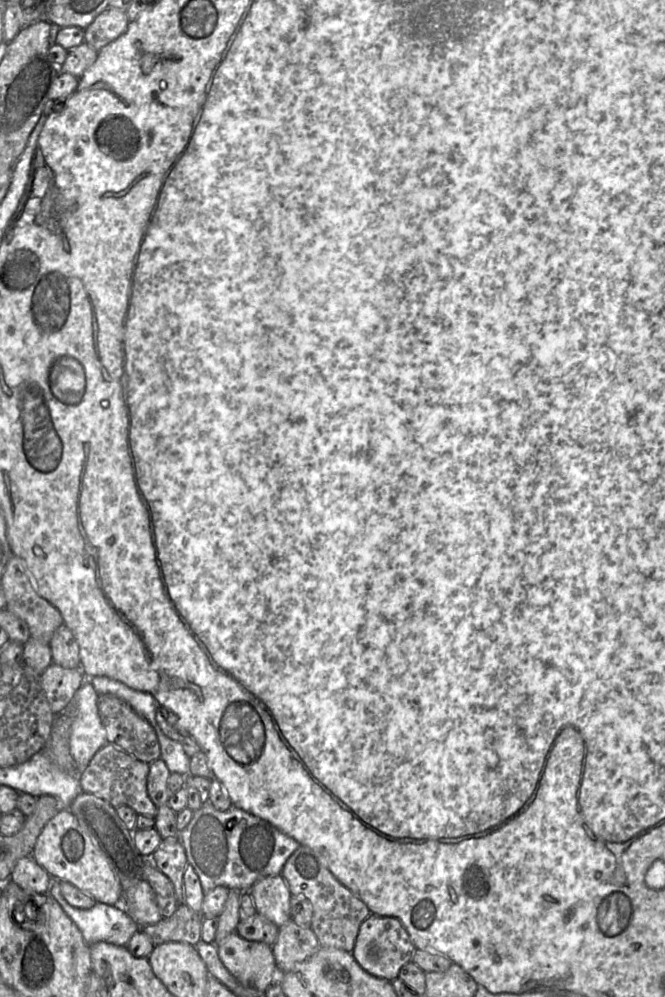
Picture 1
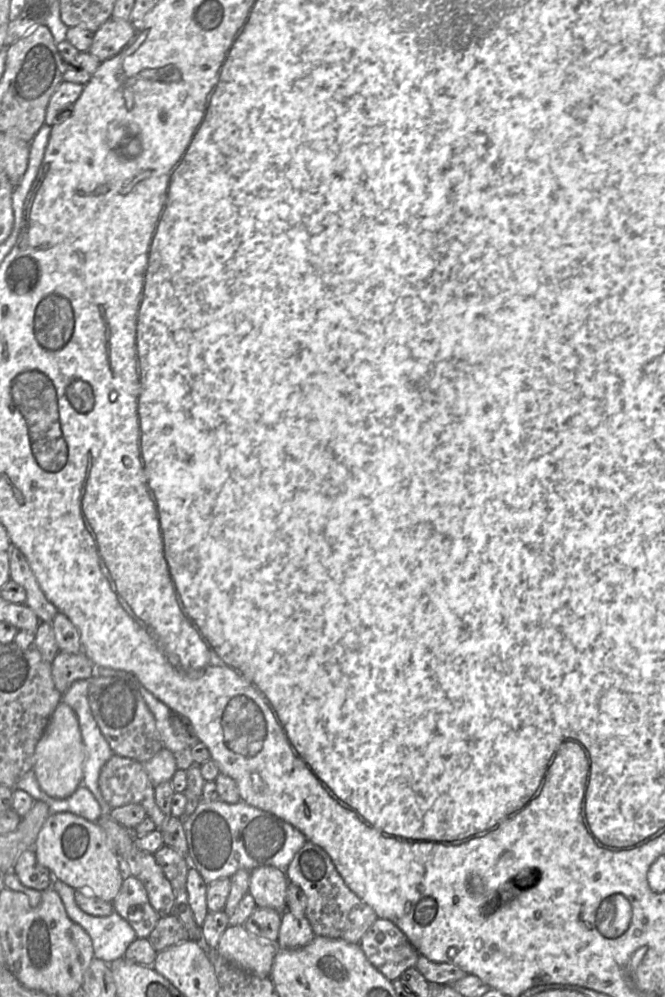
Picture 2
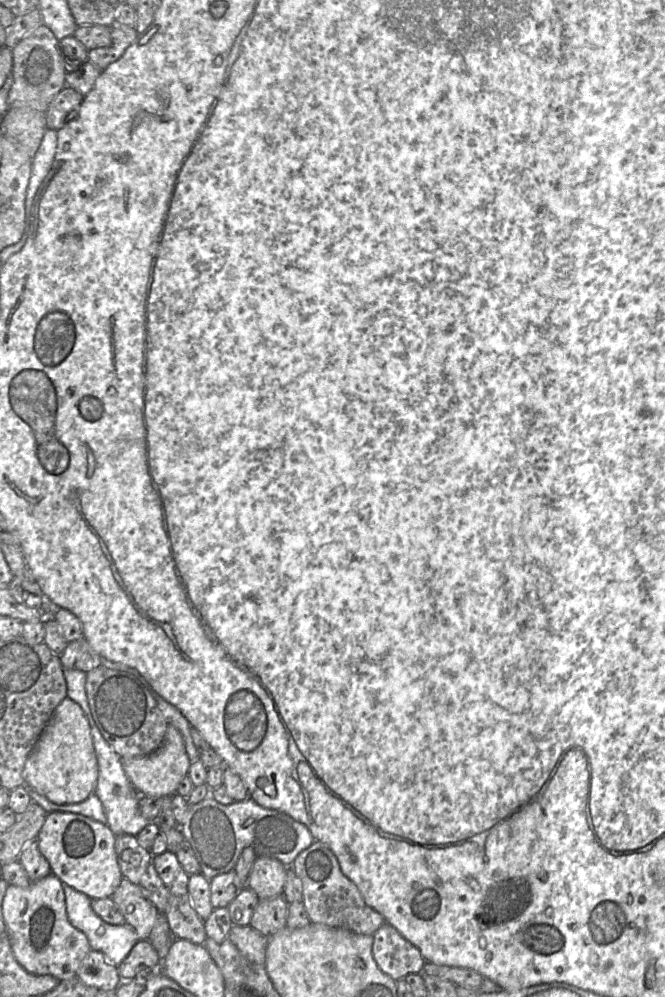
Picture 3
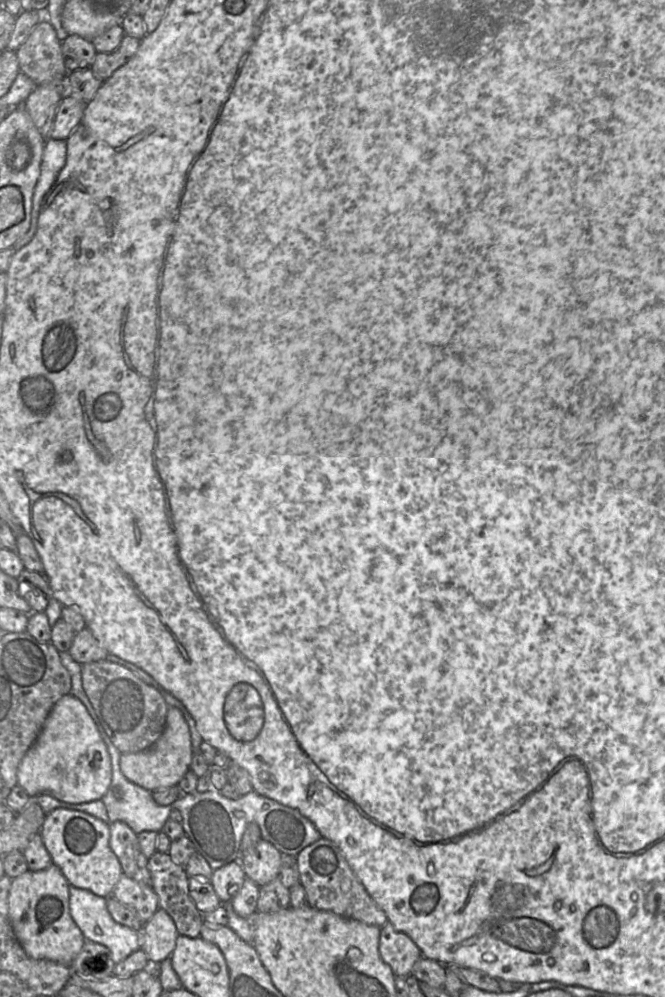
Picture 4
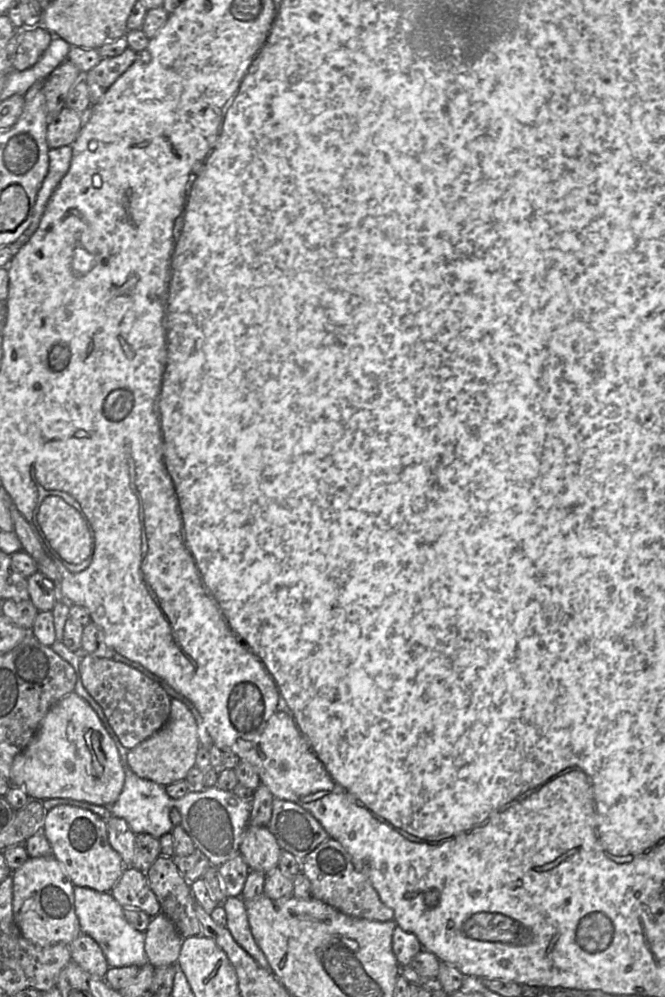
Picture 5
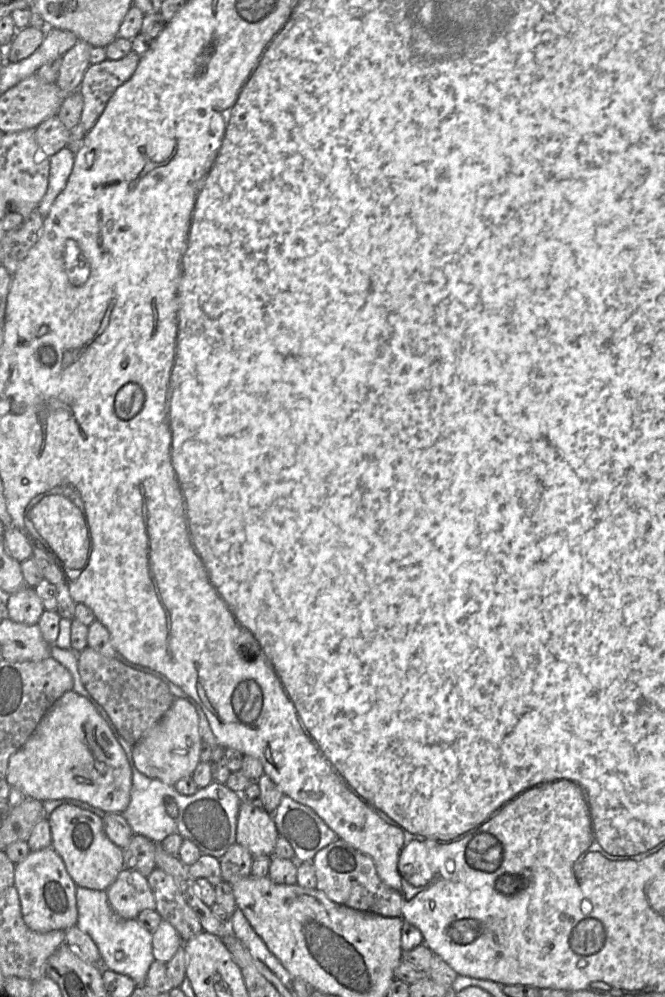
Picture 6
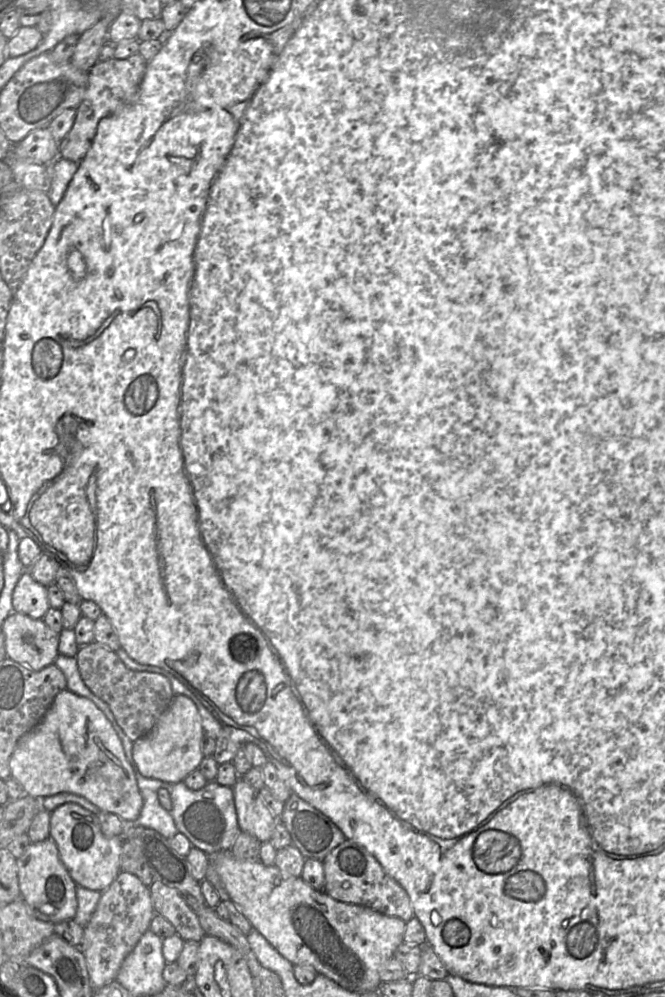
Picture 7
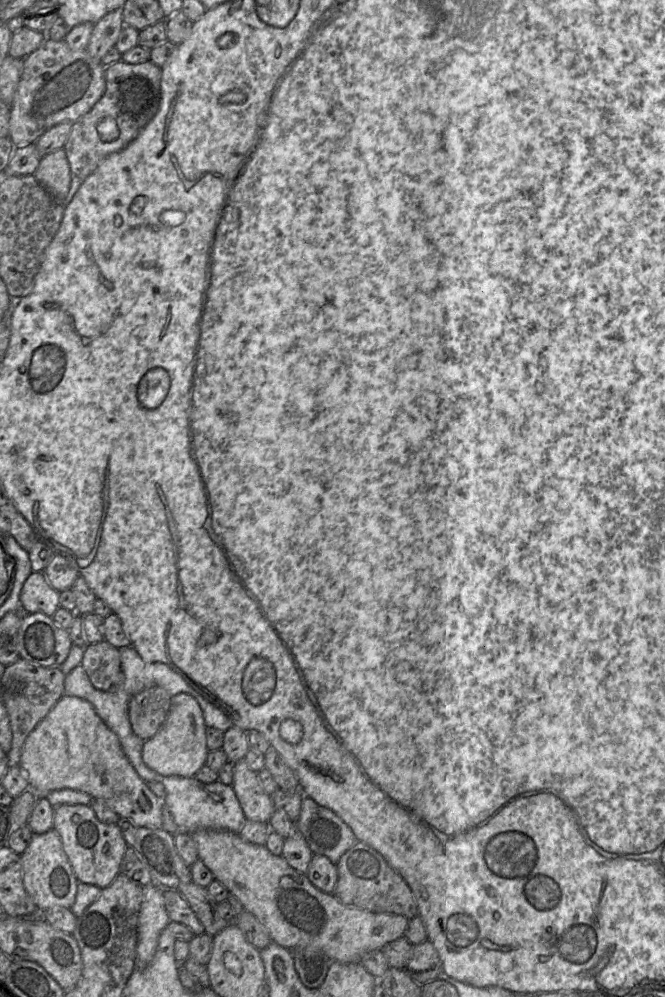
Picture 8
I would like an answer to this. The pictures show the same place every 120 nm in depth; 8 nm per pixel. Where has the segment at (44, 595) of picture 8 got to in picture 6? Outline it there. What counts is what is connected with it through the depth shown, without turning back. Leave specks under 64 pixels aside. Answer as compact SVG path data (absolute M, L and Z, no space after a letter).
M24 586L9 595L7 617L26 625L37 624L45 608L33 587Z

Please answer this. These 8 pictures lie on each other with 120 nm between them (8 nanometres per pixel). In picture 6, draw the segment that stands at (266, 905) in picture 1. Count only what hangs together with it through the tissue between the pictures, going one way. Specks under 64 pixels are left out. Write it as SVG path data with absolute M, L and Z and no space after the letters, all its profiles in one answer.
M243 799L238 810L236 843L245 847L253 857L273 856L278 836L279 833L273 820L273 814Z

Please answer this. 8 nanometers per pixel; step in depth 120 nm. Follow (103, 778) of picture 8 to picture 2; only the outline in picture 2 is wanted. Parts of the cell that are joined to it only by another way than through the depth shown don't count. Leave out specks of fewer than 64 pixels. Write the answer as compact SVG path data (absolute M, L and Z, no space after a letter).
M61 701L35 749L33 771L40 788L52 798L70 797L83 782L84 761L85 747L77 716L69 705Z

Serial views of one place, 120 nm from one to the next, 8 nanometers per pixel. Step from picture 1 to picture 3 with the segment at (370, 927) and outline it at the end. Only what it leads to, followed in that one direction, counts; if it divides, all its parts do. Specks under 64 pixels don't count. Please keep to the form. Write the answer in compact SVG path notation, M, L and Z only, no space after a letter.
M384 923L373 934L372 953L378 967L395 981L411 973L422 973L426 963L419 949L399 931Z

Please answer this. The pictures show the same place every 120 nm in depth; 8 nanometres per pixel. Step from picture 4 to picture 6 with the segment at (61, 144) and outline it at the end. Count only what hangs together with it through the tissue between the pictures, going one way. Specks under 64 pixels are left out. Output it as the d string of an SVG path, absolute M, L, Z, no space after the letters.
M67 147L49 157L50 170L47 190L38 206L46 218L57 196L64 190L74 165L75 154Z

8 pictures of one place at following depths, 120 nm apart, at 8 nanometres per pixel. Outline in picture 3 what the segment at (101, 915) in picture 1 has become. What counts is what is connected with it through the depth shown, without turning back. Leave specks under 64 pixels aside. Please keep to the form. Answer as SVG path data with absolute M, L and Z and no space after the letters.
M67 884L63 889L69 922L85 934L91 950L103 953L112 965L119 966L140 940L134 928L128 923L106 923L92 909L91 898Z

